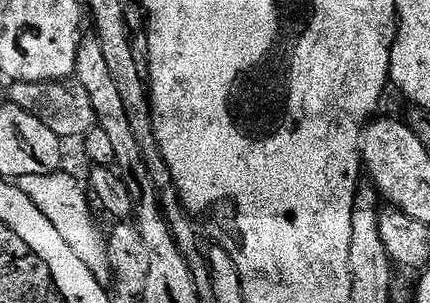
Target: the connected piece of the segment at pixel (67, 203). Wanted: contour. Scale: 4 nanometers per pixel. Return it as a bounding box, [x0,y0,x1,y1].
[17,174,113,285]

